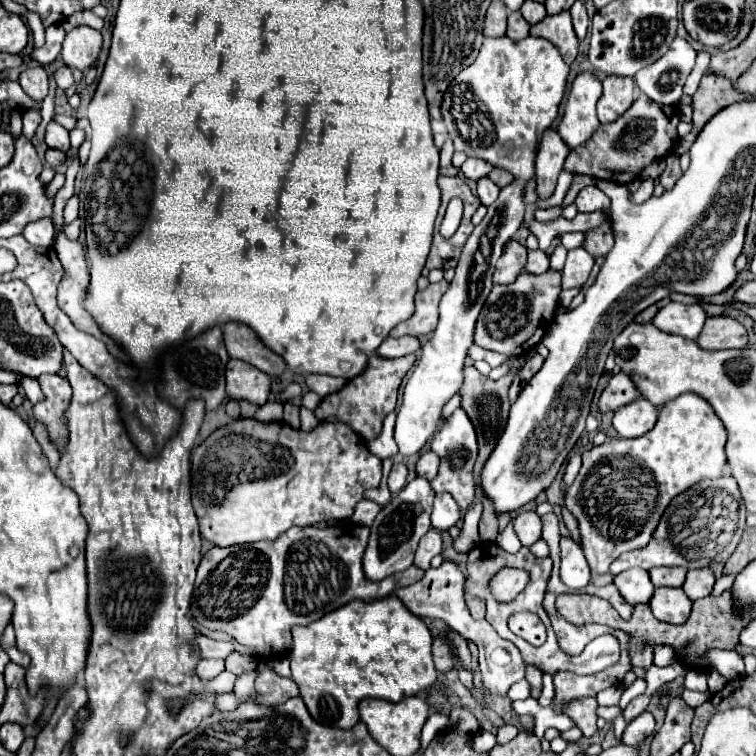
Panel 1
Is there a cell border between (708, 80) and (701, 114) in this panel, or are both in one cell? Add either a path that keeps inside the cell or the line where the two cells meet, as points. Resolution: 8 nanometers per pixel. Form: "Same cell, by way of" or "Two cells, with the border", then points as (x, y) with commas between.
Same cell, by way of (708, 98)

